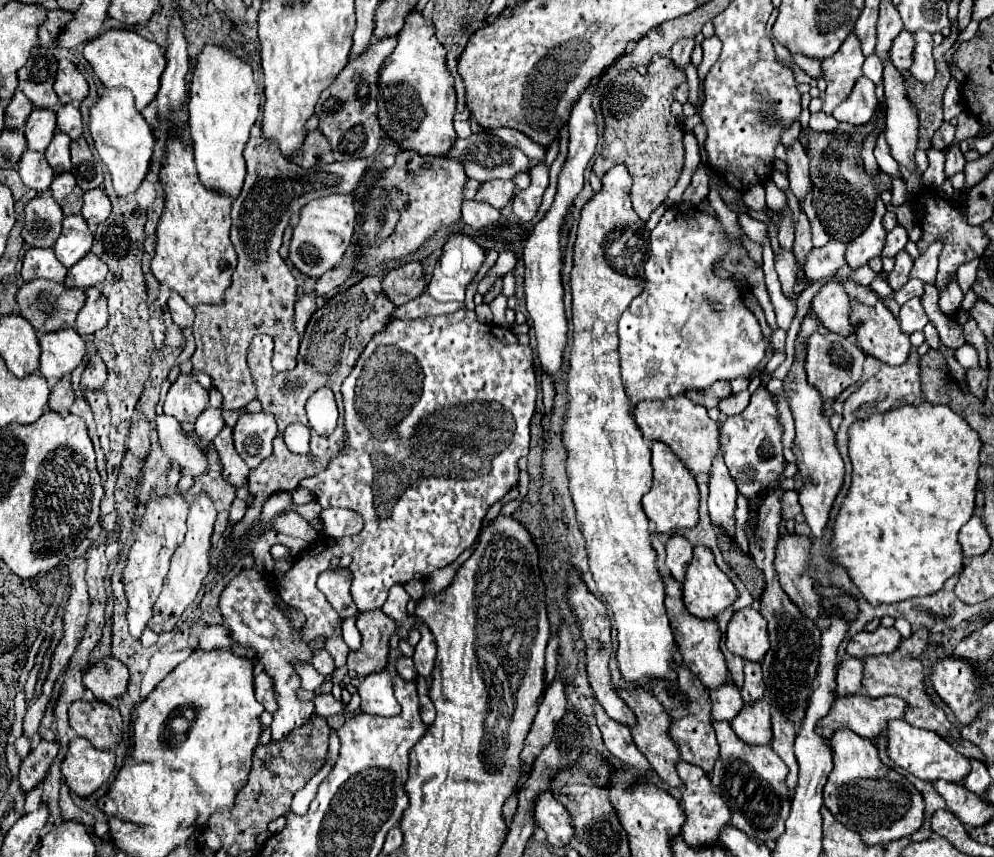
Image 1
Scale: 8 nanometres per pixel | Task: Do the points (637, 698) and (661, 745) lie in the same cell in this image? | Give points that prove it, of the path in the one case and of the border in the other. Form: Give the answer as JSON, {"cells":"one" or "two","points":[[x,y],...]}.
{"cells":"one","points":[[645,724]]}

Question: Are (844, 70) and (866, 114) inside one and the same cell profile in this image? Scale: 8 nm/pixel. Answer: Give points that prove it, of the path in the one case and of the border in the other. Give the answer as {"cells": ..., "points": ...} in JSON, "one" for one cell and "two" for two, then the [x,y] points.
{"cells":"two","points":[[832,114],[832,111],[850,96],[856,81],[863,76]]}

